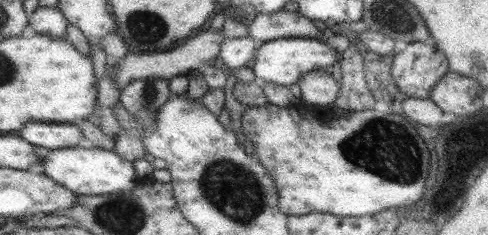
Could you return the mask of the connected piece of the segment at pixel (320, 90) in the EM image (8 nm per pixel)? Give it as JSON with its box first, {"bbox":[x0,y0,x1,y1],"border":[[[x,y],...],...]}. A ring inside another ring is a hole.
{"bbox":[297,69,341,105],"border":[[[323,69],[305,73],[297,83],[302,90],[301,100],[305,104],[333,105],[341,92],[341,85]]]}

